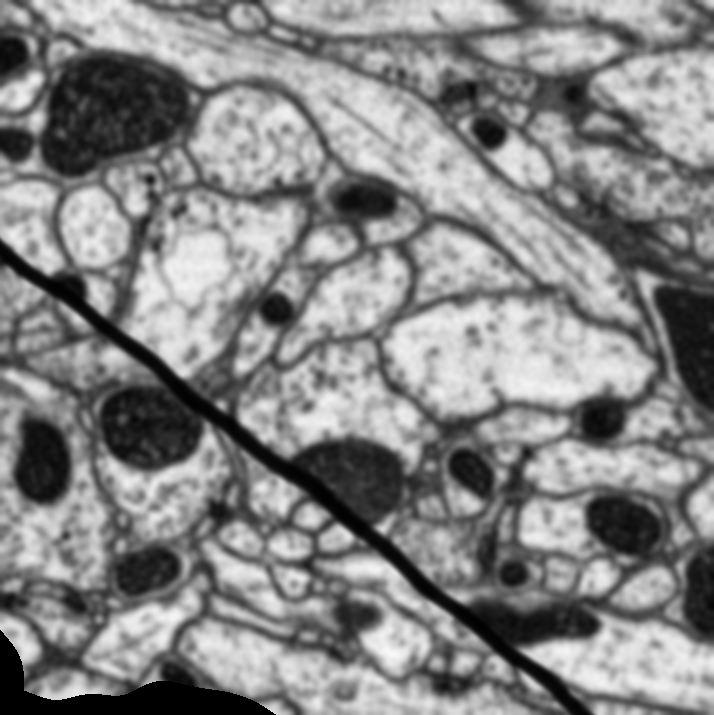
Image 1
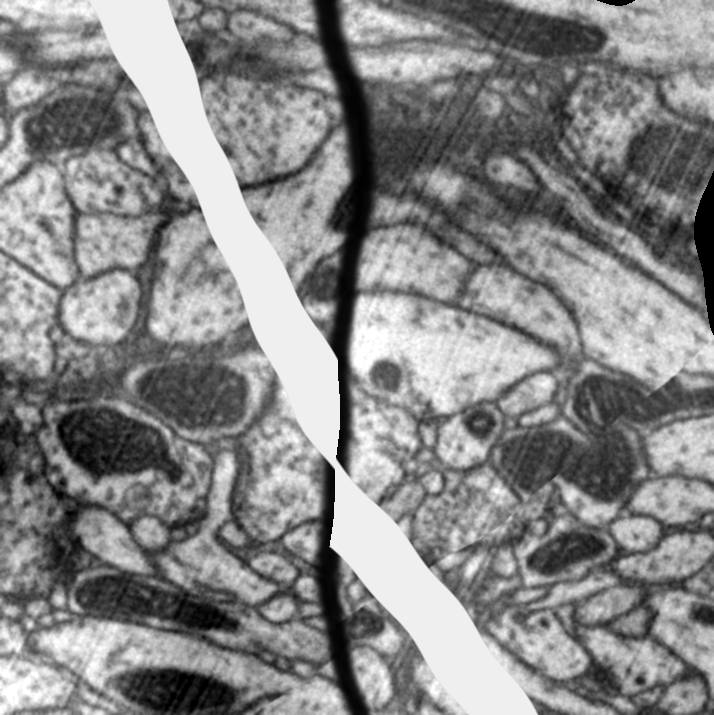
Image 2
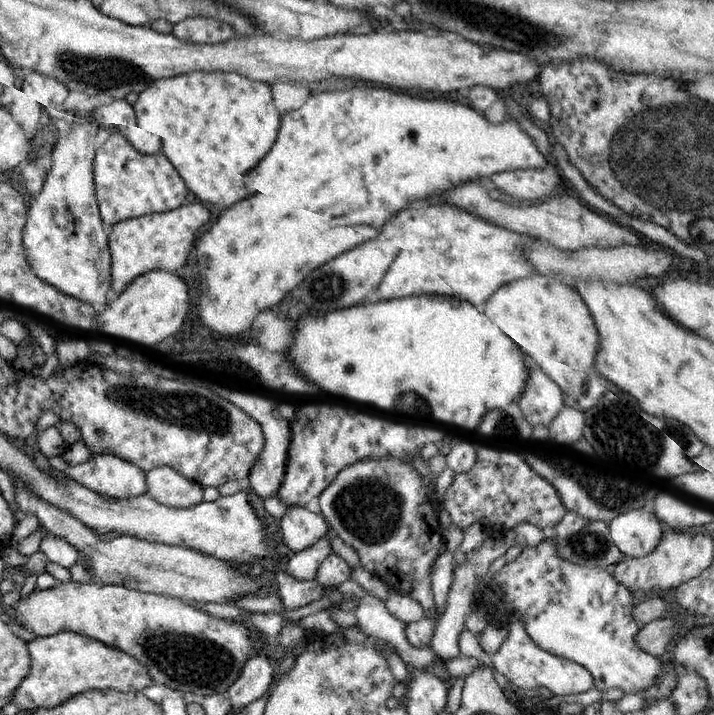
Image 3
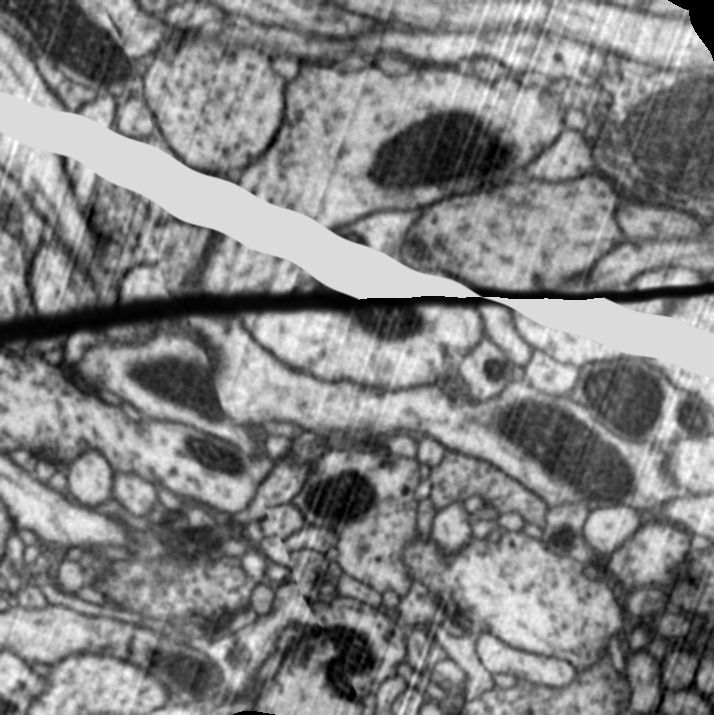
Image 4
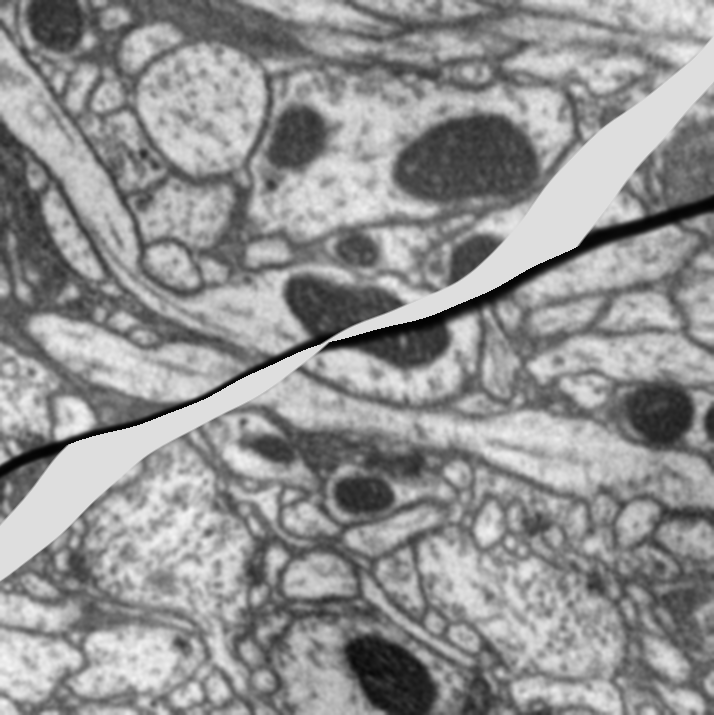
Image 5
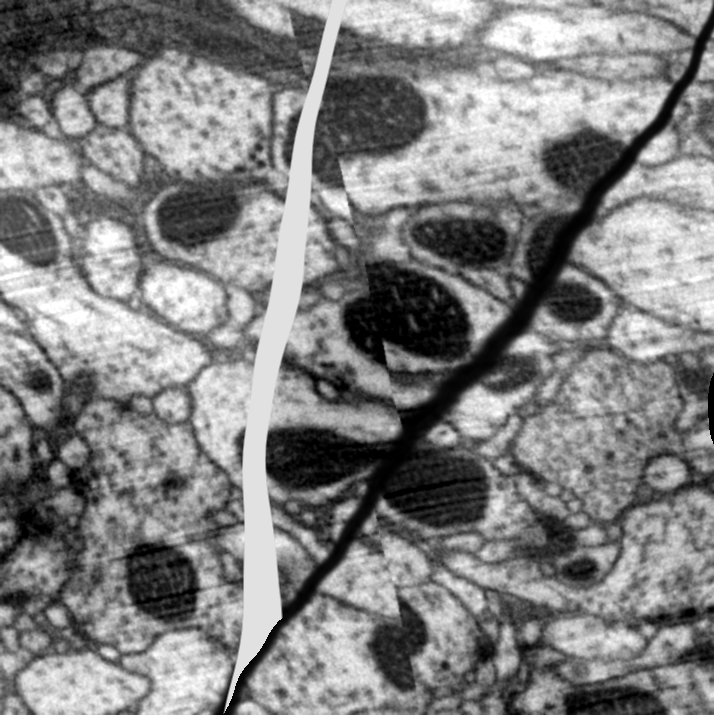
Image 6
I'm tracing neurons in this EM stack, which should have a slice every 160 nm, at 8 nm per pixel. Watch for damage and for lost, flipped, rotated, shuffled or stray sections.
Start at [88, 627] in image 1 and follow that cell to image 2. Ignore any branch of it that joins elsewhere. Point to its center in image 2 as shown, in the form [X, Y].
[5, 638]

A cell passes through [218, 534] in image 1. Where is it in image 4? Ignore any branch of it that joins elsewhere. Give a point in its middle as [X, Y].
[137, 495]

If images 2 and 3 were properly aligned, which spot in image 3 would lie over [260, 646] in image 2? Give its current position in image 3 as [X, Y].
[288, 621]

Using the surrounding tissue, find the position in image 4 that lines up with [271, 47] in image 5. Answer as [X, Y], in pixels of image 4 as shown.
[280, 35]

